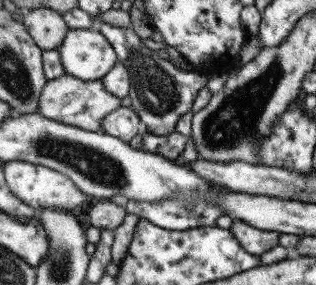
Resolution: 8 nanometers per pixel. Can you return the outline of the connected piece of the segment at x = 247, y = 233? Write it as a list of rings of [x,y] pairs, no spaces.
[[[243,220],[233,221],[229,229],[242,248],[256,256],[260,256],[262,252],[268,252],[274,246],[279,245],[278,238],[281,235],[279,232],[256,228]]]

